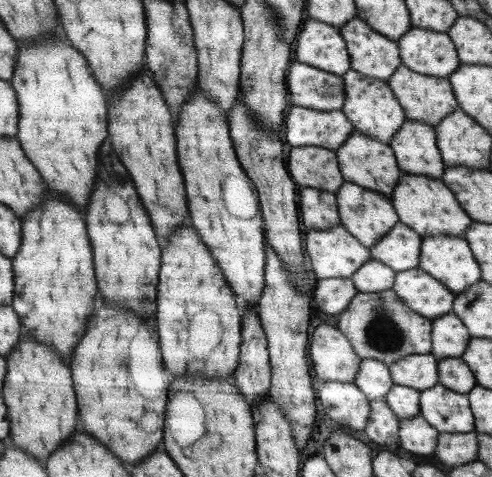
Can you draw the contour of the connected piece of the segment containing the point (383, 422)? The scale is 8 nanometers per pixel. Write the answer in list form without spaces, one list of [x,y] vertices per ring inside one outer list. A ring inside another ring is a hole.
[[[384,398],[369,400],[370,412],[367,418],[364,434],[374,444],[398,443],[399,420],[388,408]]]

